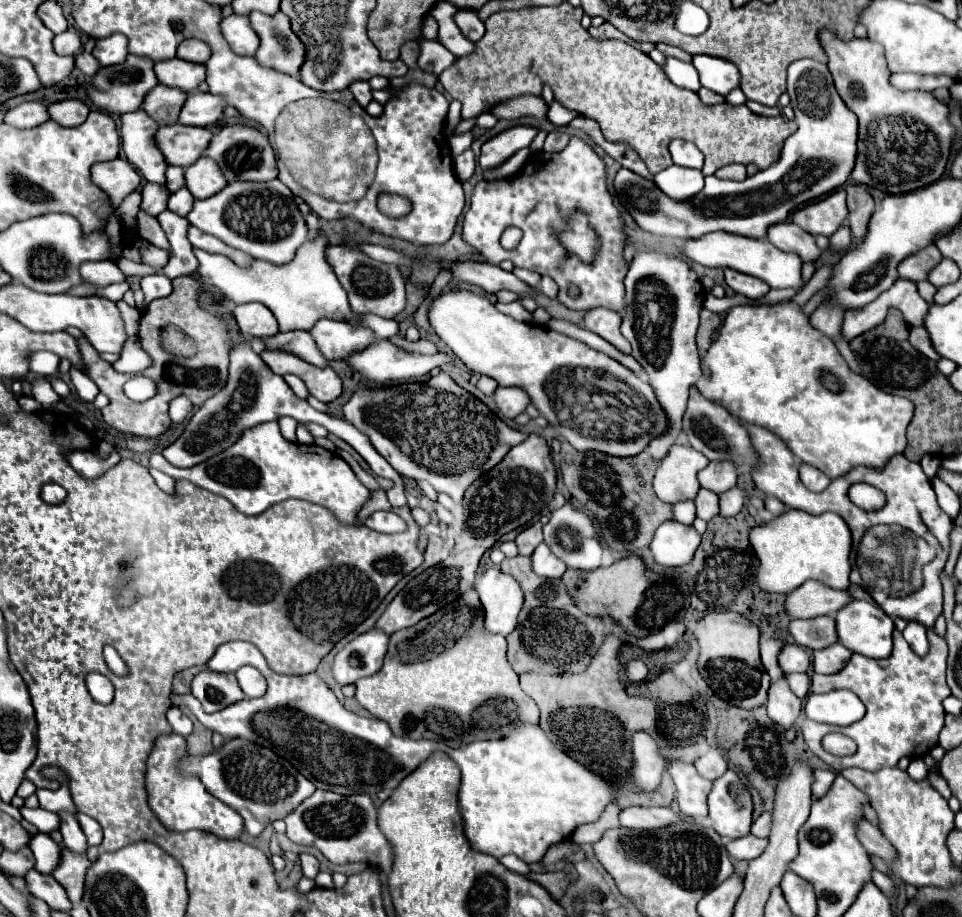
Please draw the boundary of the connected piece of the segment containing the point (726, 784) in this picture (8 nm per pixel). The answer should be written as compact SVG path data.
M727 770L713 782L709 792L709 818L719 836L741 838L749 834L749 826L753 822L751 812L751 794L733 770Z

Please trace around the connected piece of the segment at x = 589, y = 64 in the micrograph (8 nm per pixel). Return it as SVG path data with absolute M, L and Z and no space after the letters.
M561 2L559 6L541 6L541 8L523 8L513 12L495 12L485 20L485 36L475 42L475 50L467 56L461 56L439 76L443 88L463 104L461 116L463 120L475 118L489 108L503 104L507 100L519 96L541 96L543 86L547 84L553 90L557 102L565 108L579 112L585 118L595 120L601 126L605 140L609 142L627 142L633 146L641 160L647 164L651 174L657 174L671 166L671 154L667 150L669 142L675 138L687 138L693 142L705 156L705 164L701 168L703 176L715 174L721 166L727 164L755 164L759 170L769 168L779 160L781 148L785 140L795 132L797 124L787 120L785 116L765 118L753 114L747 106L731 106L731 104L701 104L699 96L691 90L683 90L673 86L663 70L641 50L619 42L619 40L593 40L587 30L581 28L583 10L573 8L569 2Z

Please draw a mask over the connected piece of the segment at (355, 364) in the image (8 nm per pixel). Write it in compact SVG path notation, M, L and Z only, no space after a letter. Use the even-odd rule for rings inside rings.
M381 340L381 342L373 342L369 344L365 350L359 350L359 352L351 352L347 358L345 358L347 366L353 368L355 372L359 372L369 384L377 384L377 386L385 386L389 382L397 382L397 380L409 380L409 378L419 378L419 376L425 376L429 370L437 368L437 366L443 366L443 364L449 364L451 358L447 354L435 354L435 356L423 356L423 354L417 354L417 352L409 352L401 346L395 346L393 342L389 340Z

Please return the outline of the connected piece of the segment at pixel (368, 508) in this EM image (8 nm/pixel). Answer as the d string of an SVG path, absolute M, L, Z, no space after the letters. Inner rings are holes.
M377 490L377 492L373 492L371 500L361 508L361 512L359 512L359 520L369 518L369 516L371 516L373 512L377 512L377 510L391 510L391 506L389 506L389 502L387 502L387 496L385 496L385 490Z

